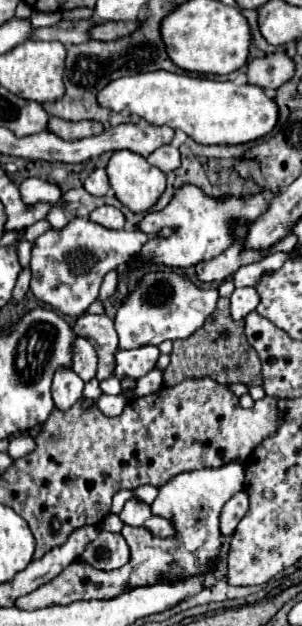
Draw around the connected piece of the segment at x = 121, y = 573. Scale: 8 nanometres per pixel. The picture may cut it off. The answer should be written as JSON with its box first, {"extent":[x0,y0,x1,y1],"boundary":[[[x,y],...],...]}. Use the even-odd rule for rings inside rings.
{"extent":[17,462,245,610],"boundary":[[[231,462],[221,468],[205,468],[195,472],[185,472],[169,480],[159,488],[155,502],[151,504],[151,514],[173,522],[177,534],[173,538],[161,538],[145,526],[133,528],[123,526],[121,534],[125,536],[131,560],[117,570],[97,570],[93,566],[85,566],[85,562],[71,562],[57,578],[39,586],[31,594],[17,600],[17,608],[21,610],[39,610],[45,606],[67,606],[79,600],[105,600],[115,598],[117,594],[125,594],[125,590],[133,590],[137,586],[151,586],[153,582],[161,582],[161,578],[169,578],[169,582],[177,582],[181,578],[209,574],[211,568],[217,568],[217,558],[221,550],[221,532],[219,532],[219,512],[225,502],[243,490],[245,466],[241,462]]]}

